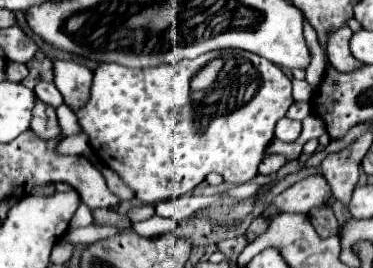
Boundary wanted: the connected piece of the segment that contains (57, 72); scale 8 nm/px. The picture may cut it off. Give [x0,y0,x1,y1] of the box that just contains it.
[52,59,92,111]

